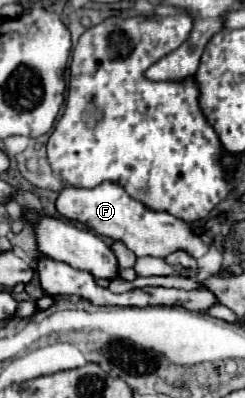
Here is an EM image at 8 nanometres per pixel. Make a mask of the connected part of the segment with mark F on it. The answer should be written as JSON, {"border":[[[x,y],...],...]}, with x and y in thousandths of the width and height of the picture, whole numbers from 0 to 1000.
{"border":[[[420,455],[380,475],[314,475],[298,465],[265,465],[265,475],[233,495],[233,530],[282,555],[322,555],[404,590],[494,606],[559,646],[673,646],[714,626],[747,626],[796,651],[845,636],[845,616],[788,585],[763,560],[739,560],[739,550],[673,530],[616,530],[576,505],[543,500],[494,465],[453,455]]]}

